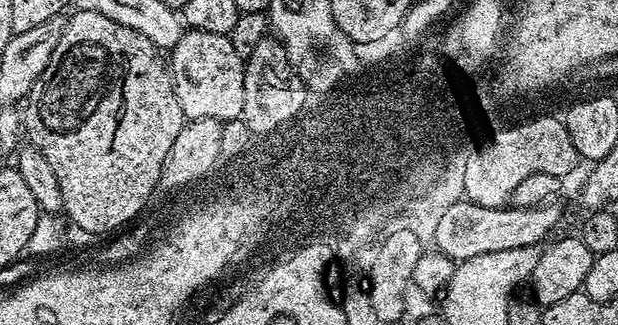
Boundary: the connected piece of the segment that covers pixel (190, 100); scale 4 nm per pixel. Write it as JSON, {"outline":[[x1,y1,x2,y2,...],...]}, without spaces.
{"outline":[[188,28,180,41,169,51,169,68,171,78,177,91,177,103,181,103,181,111,187,121,197,119,213,119,217,122,232,121,234,117,242,117,245,107,245,59,237,55,230,36,209,31,197,31]]}

